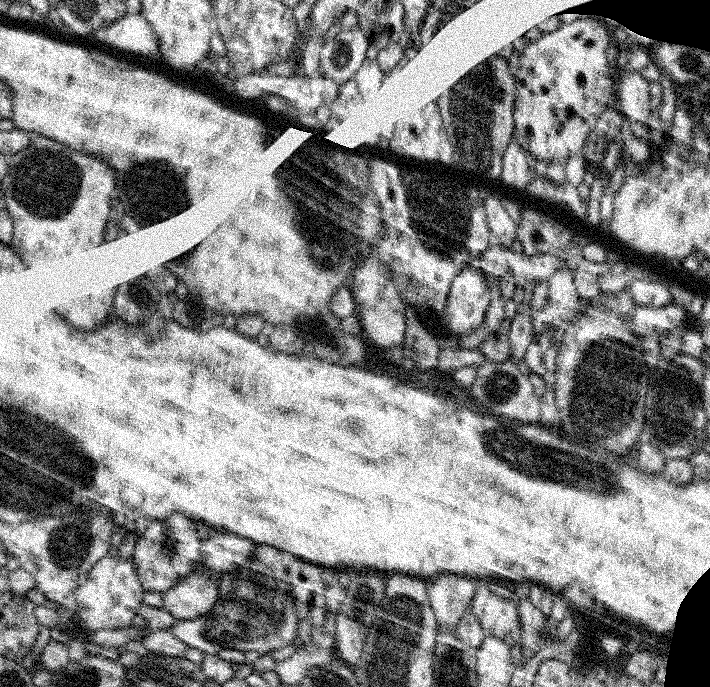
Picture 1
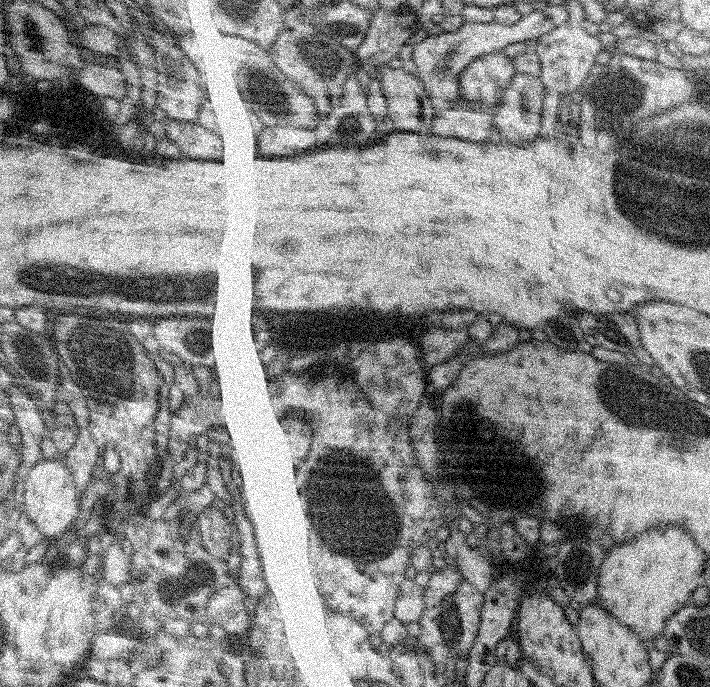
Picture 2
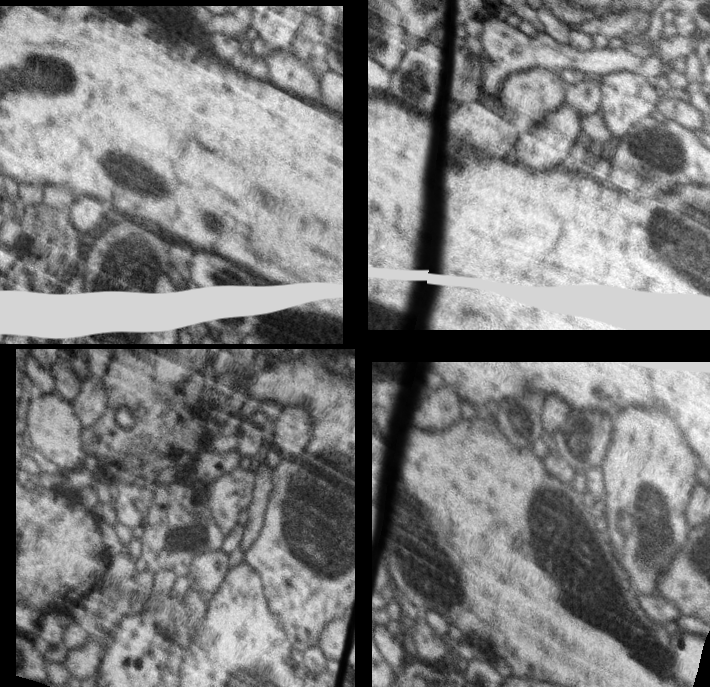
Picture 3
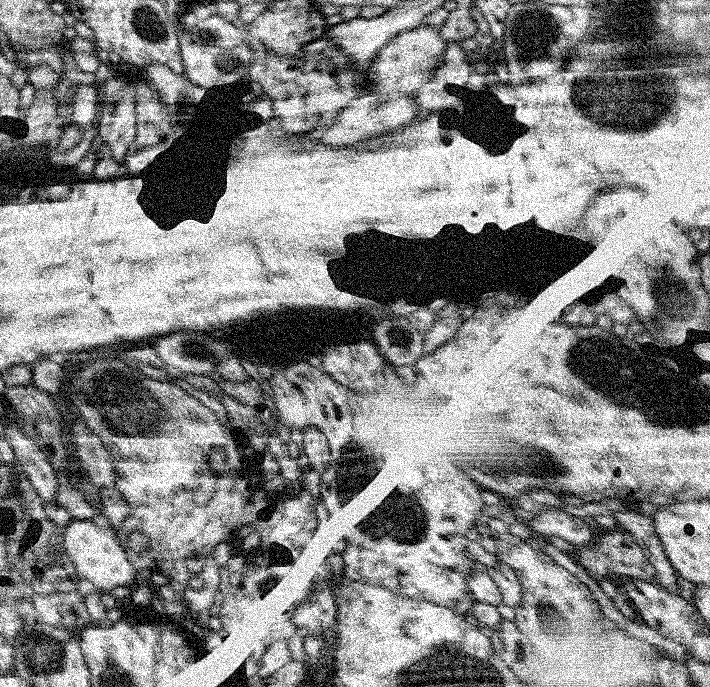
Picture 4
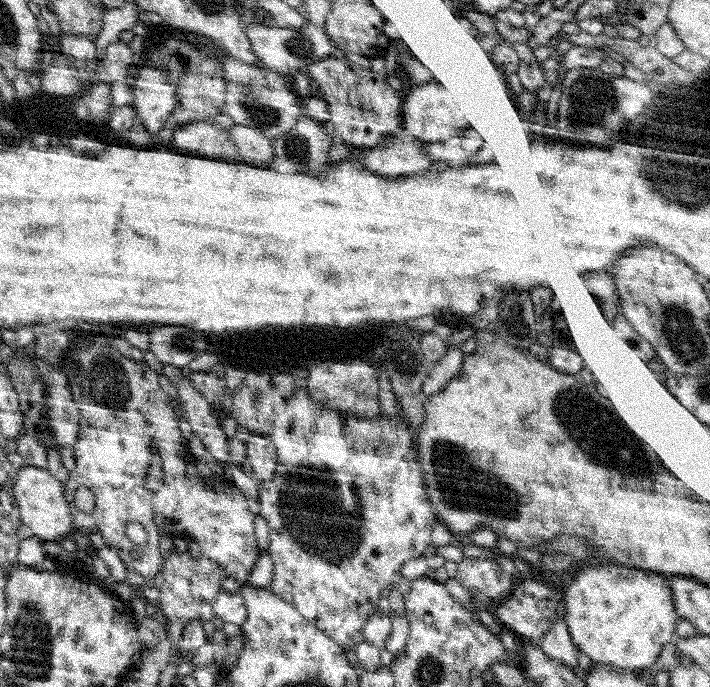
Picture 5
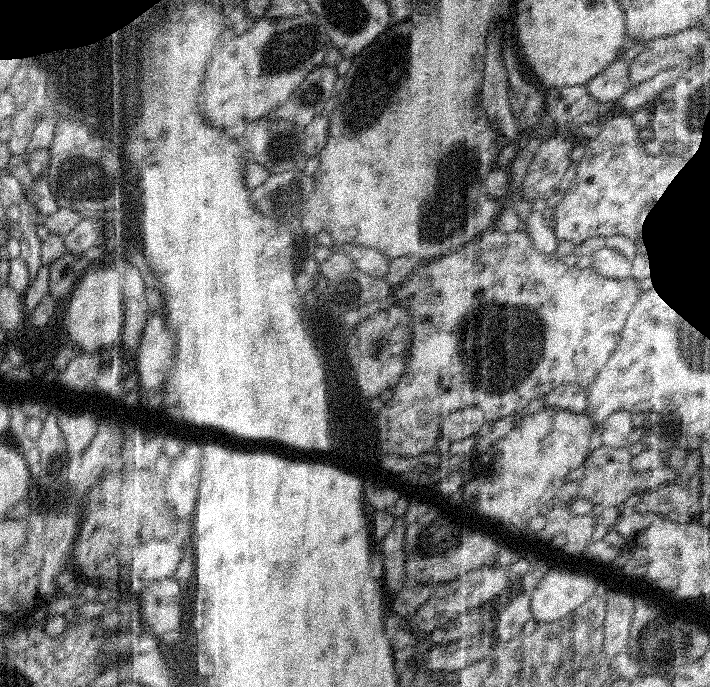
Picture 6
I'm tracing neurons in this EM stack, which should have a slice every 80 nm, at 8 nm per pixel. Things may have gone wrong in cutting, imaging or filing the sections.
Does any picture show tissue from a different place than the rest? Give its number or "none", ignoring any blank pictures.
none

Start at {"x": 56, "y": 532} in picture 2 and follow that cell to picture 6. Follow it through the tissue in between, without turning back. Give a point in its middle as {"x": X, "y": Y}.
{"x": 564, "y": 586}

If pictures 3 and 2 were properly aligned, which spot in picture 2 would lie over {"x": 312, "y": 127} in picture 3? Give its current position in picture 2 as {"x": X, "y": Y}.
{"x": 270, "y": 174}

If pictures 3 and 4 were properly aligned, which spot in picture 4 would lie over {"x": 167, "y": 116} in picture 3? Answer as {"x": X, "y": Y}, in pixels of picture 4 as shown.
{"x": 58, "y": 259}

